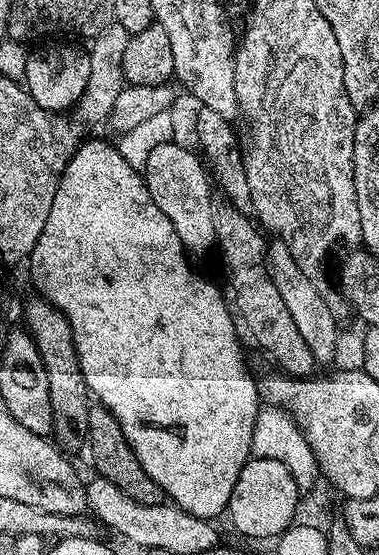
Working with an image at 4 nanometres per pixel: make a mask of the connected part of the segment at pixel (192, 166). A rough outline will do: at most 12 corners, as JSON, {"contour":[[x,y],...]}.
{"contour":[[172,140],[141,171],[188,254],[212,252],[213,181]]}

